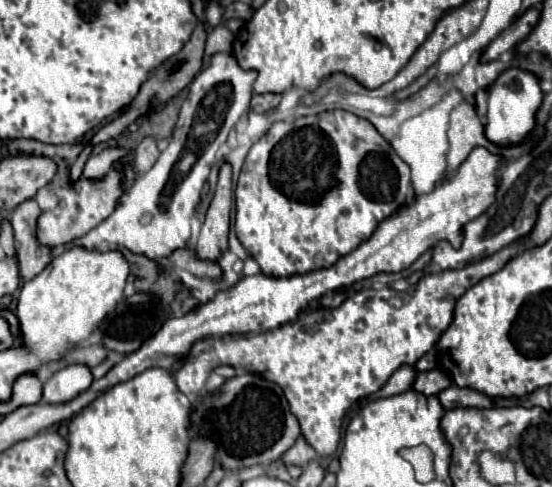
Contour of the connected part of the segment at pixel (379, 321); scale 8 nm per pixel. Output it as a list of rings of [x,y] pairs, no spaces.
[[[521,238],[465,268],[423,276],[407,292],[395,292],[387,286],[365,288],[347,298],[339,308],[307,312],[297,322],[273,332],[245,338],[209,336],[197,340],[189,348],[181,368],[173,372],[175,384],[183,394],[199,394],[205,388],[211,370],[221,364],[233,368],[245,366],[251,372],[263,374],[285,392],[307,442],[319,456],[331,456],[339,446],[343,418],[349,408],[357,400],[375,394],[401,364],[415,364],[427,354],[441,338],[441,332],[451,324],[457,298],[485,276],[499,272],[513,256],[517,256],[525,240],[527,238]]]

